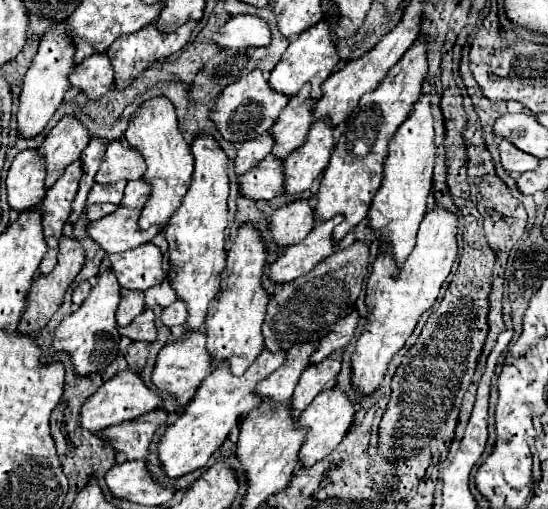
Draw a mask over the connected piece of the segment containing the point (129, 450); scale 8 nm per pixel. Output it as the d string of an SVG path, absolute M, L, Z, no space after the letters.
M154 410L140 418L122 422L118 426L104 428L102 438L108 440L118 452L124 452L128 460L146 458L156 430L166 426L168 420L170 420L170 412Z

